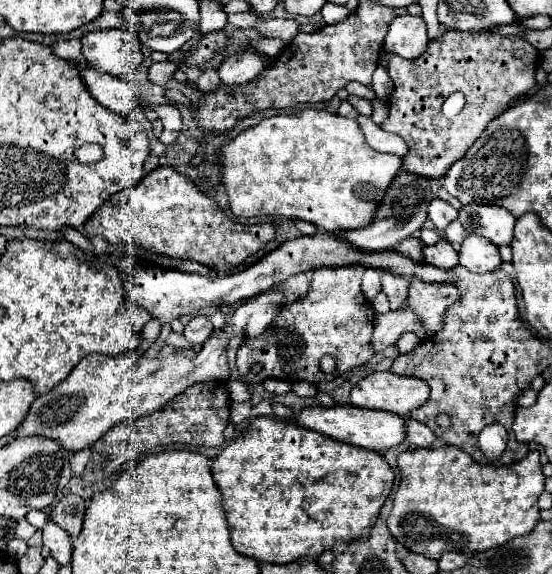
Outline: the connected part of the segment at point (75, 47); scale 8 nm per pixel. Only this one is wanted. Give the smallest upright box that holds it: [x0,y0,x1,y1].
[50,39,86,65]

